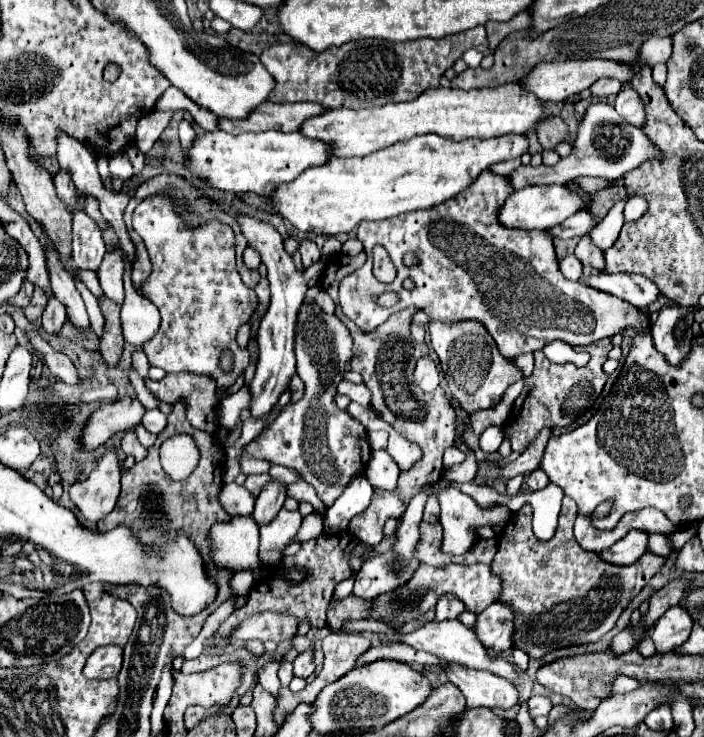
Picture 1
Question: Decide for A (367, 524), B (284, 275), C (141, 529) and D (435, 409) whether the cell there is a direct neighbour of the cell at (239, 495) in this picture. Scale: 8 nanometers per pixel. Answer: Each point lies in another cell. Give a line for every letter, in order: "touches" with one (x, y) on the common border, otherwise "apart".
A: apart
B: apart
C: touches (222, 504)
D: apart

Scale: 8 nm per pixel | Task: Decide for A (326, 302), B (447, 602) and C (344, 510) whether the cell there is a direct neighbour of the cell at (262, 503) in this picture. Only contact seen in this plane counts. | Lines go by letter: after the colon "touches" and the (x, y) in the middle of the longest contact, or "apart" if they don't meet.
A: apart
B: apart
C: apart

